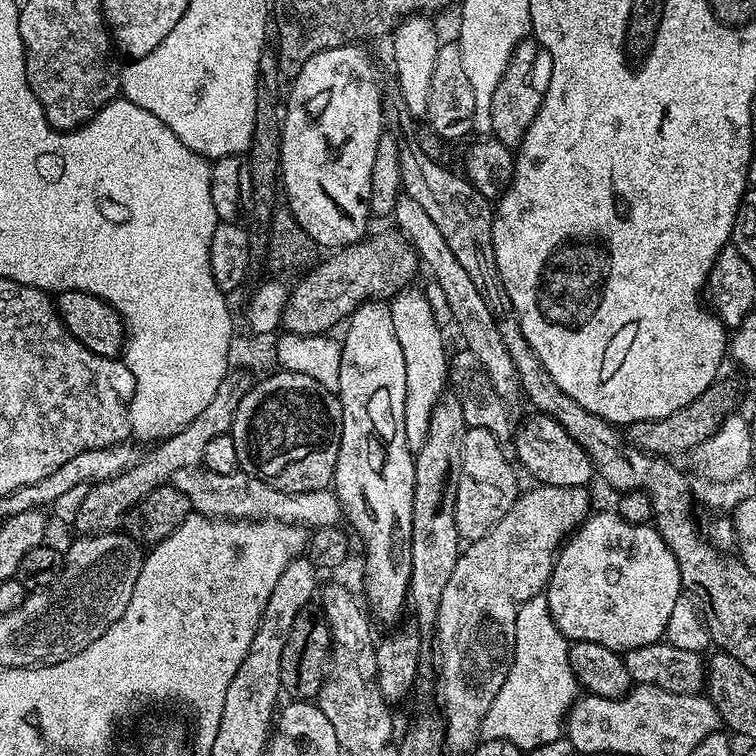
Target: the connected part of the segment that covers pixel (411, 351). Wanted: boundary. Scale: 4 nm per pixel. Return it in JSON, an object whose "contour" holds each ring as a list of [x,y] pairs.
{"contour":[[[409,286],[396,293],[390,300],[392,317],[394,318],[394,334],[398,334],[398,343],[402,346],[402,358],[406,358],[406,442],[408,447],[415,450],[426,442],[426,430],[430,426],[430,414],[441,396],[446,392],[448,379],[449,349],[444,349],[444,336],[441,325],[436,323],[436,315],[432,313],[432,307],[427,295],[420,292],[416,286]]]}

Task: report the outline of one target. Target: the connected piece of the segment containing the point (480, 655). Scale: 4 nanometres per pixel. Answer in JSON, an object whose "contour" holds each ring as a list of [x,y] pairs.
{"contour":[[[549,484],[532,487],[536,488],[530,489],[529,492],[528,489],[521,491],[520,495],[516,497],[514,506],[510,506],[510,510],[506,510],[506,514],[502,514],[502,518],[489,532],[482,534],[482,538],[471,541],[461,551],[458,562],[454,562],[454,574],[450,574],[450,582],[446,582],[446,590],[442,590],[442,606],[438,606],[438,618],[434,633],[434,641],[436,640],[436,692],[440,695],[441,709],[439,708],[439,711],[442,713],[442,719],[446,725],[444,743],[449,753],[464,752],[464,754],[468,754],[476,747],[482,718],[486,716],[486,710],[490,710],[490,702],[494,702],[494,698],[498,696],[498,690],[502,690],[502,682],[506,682],[506,674],[512,665],[514,626],[518,622],[518,610],[522,610],[522,602],[530,602],[530,598],[541,595],[547,589],[548,579],[552,576],[554,553],[565,543],[566,537],[575,532],[588,519],[594,508],[591,498],[588,497],[589,489],[587,487],[567,488],[566,486],[550,486]]]}

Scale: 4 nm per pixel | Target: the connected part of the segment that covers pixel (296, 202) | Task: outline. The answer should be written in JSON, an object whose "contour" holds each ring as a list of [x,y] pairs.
{"contour":[[[351,42],[314,54],[291,81],[289,88],[292,89],[286,92],[284,133],[280,143],[282,192],[288,195],[287,207],[292,217],[306,230],[313,244],[328,248],[324,250],[339,250],[365,239],[370,223],[370,174],[379,136],[386,131],[381,81],[376,81],[371,58],[355,46]]]}

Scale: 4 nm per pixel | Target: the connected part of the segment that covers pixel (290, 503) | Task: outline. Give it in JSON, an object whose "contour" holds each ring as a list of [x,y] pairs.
{"contour":[[[197,466],[178,470],[170,481],[190,502],[192,512],[222,520],[276,520],[279,524],[299,524],[309,529],[337,526],[342,520],[342,509],[335,491],[319,488],[309,492],[279,492],[266,482],[237,470],[234,474],[214,474],[209,468]]]}

